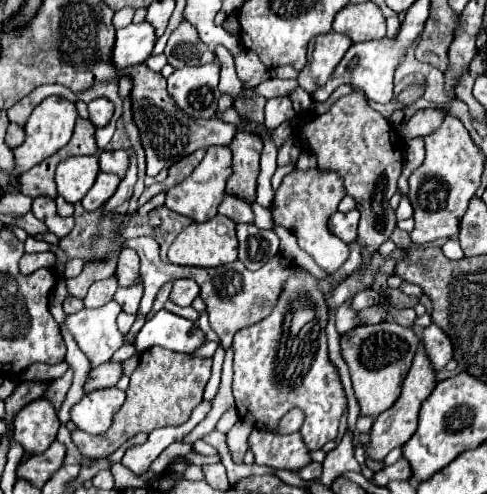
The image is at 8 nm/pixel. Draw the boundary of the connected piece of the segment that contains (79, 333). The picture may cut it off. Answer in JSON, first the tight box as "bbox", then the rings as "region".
{"bbox":[65,301,123,367],"region":[[[109,301],[99,309],[83,307],[73,315],[65,315],[65,327],[75,337],[79,349],[91,359],[91,367],[109,361],[123,345],[123,335],[115,323],[119,313],[119,305]]]}

